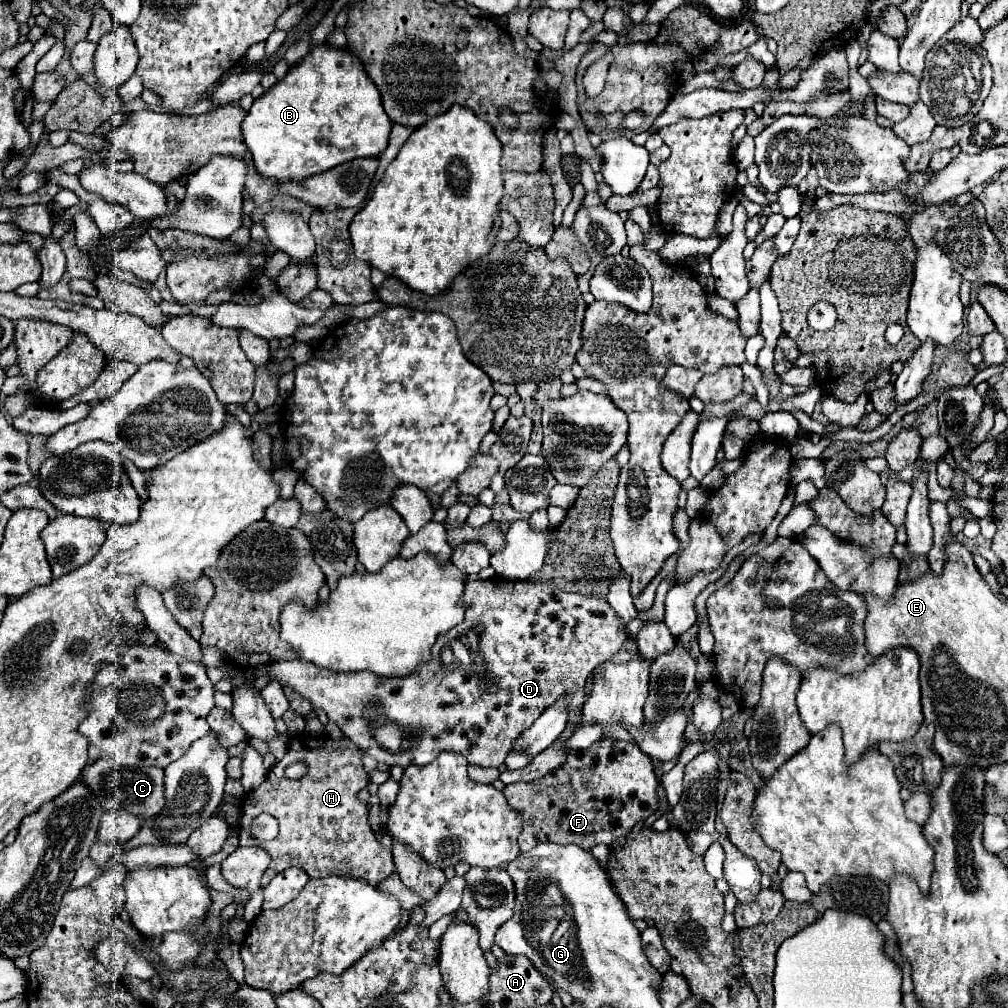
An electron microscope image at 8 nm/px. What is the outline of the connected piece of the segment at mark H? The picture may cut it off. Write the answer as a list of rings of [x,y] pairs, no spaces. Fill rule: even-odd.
[[[307,734],[295,736],[287,754],[269,770],[263,784],[245,794],[241,800],[243,816],[239,822],[239,846],[259,846],[271,854],[271,864],[261,878],[263,886],[267,886],[273,876],[293,866],[305,870],[311,878],[349,876],[371,886],[377,886],[395,872],[391,854],[375,840],[367,822],[367,804],[357,798],[357,792],[369,784],[361,754],[363,750],[349,738],[333,742],[329,738]],[[295,762],[309,766],[309,772],[299,780],[285,776],[285,768]],[[261,812],[275,816],[279,822],[279,834],[269,842],[253,840],[249,834],[253,818]]]

